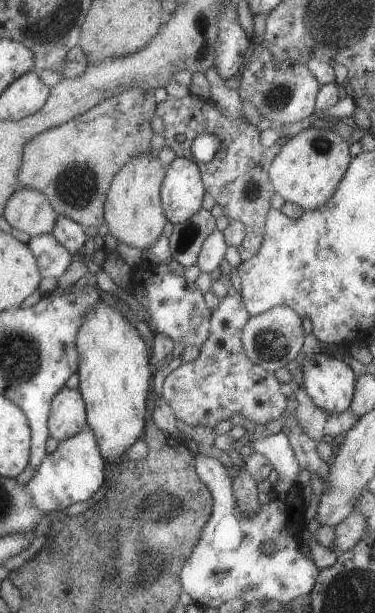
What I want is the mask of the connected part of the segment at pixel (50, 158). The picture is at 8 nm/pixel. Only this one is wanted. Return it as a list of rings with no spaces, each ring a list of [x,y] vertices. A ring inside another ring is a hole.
[[[132,87],[93,106],[66,124],[38,133],[23,148],[22,166],[19,170],[20,187],[43,192],[59,215],[71,218],[86,228],[99,227],[105,221],[105,200],[113,176],[131,158],[151,150],[150,139],[154,134],[151,118],[156,114],[156,107],[154,90]]]

